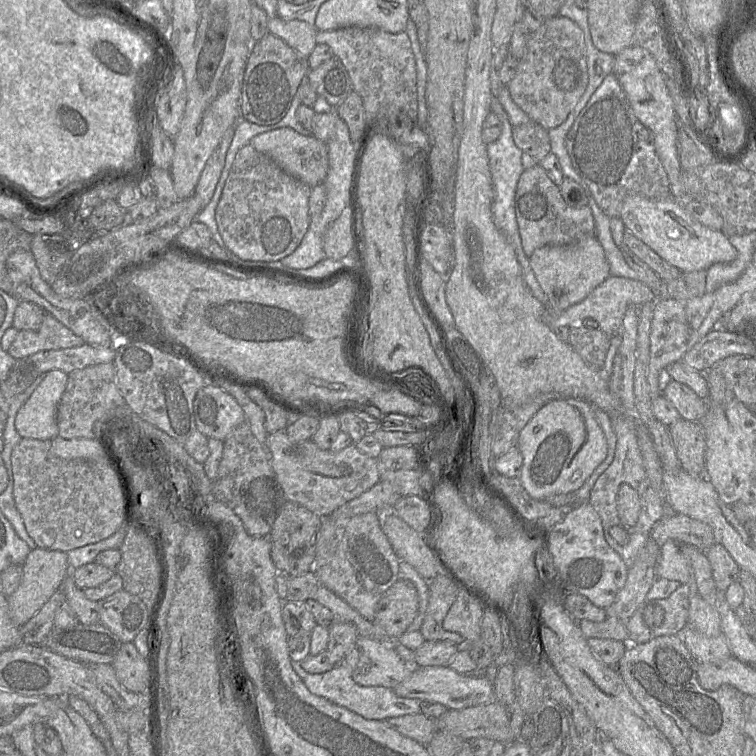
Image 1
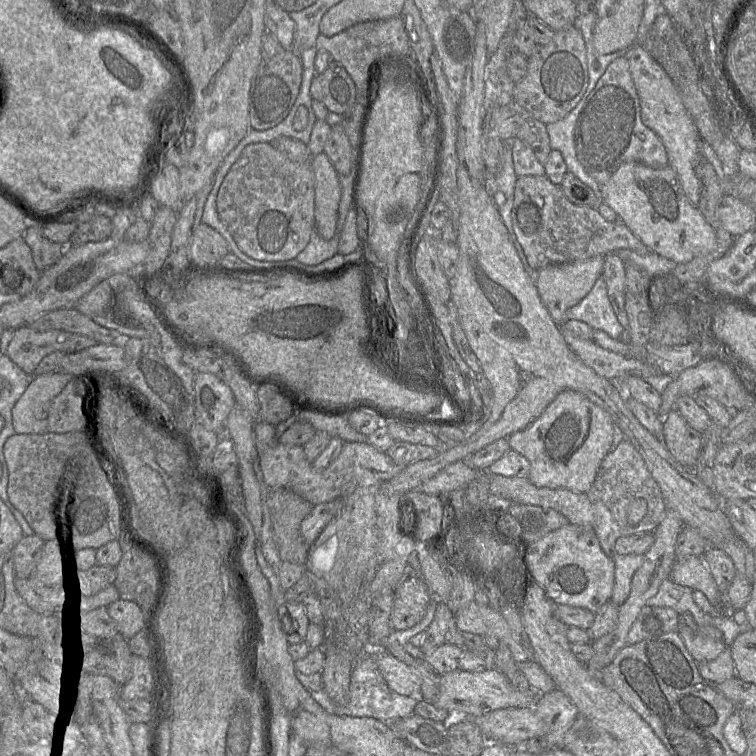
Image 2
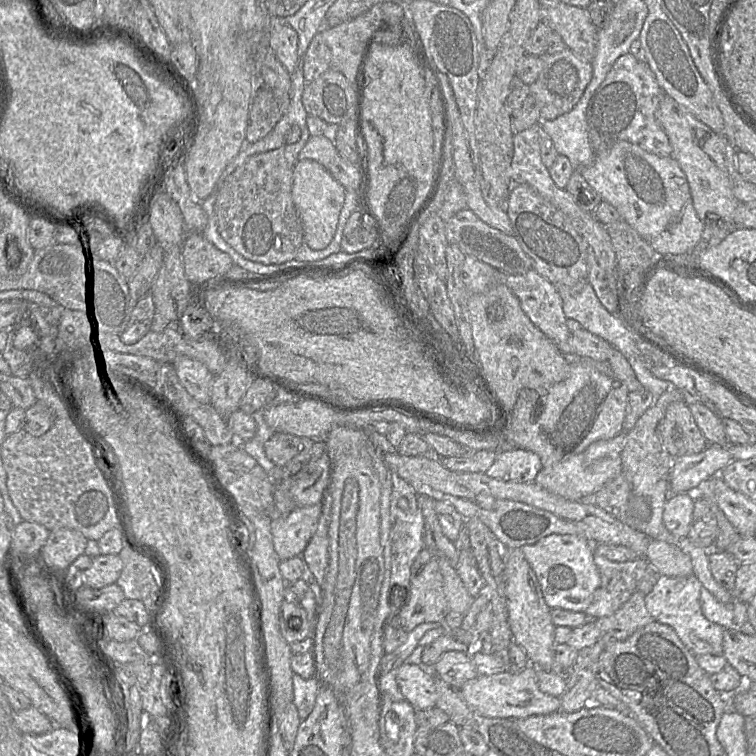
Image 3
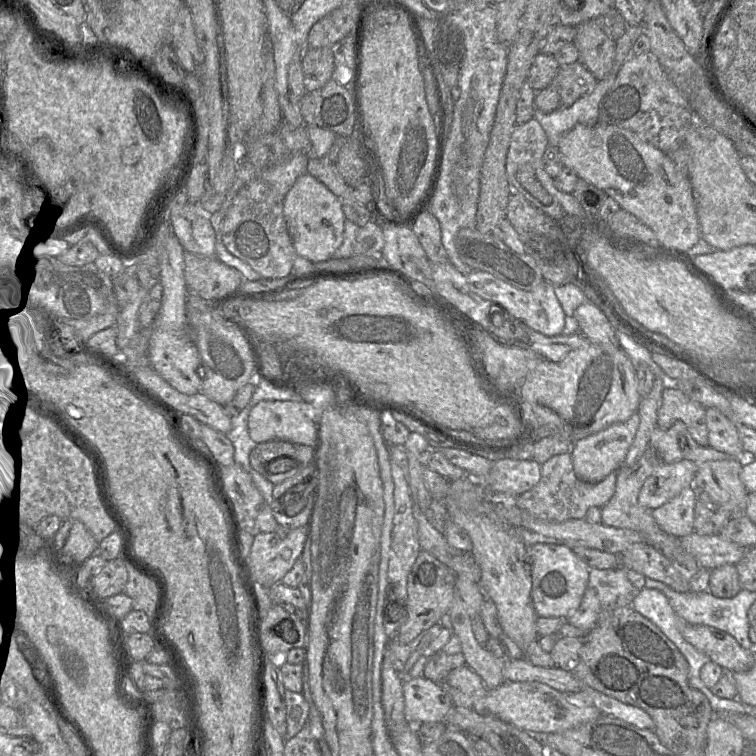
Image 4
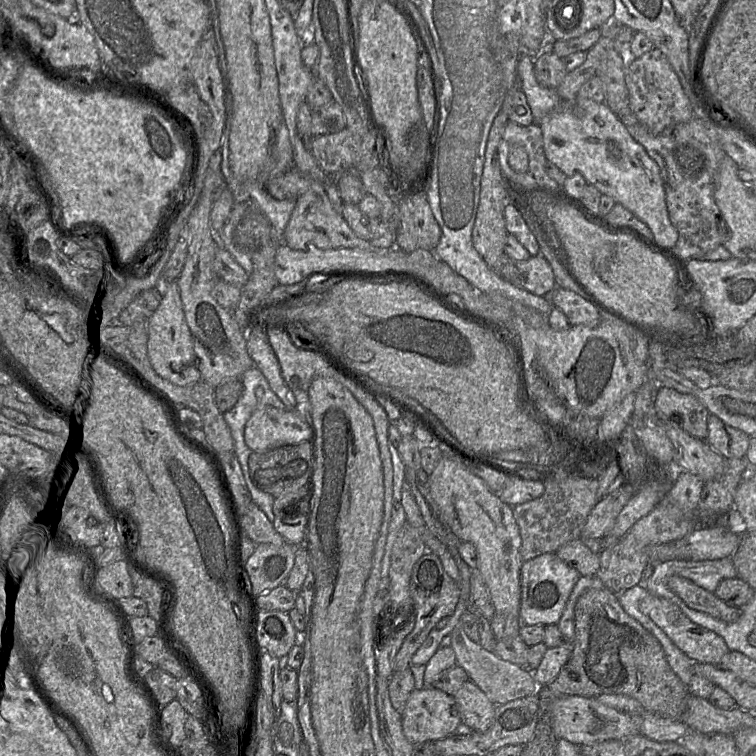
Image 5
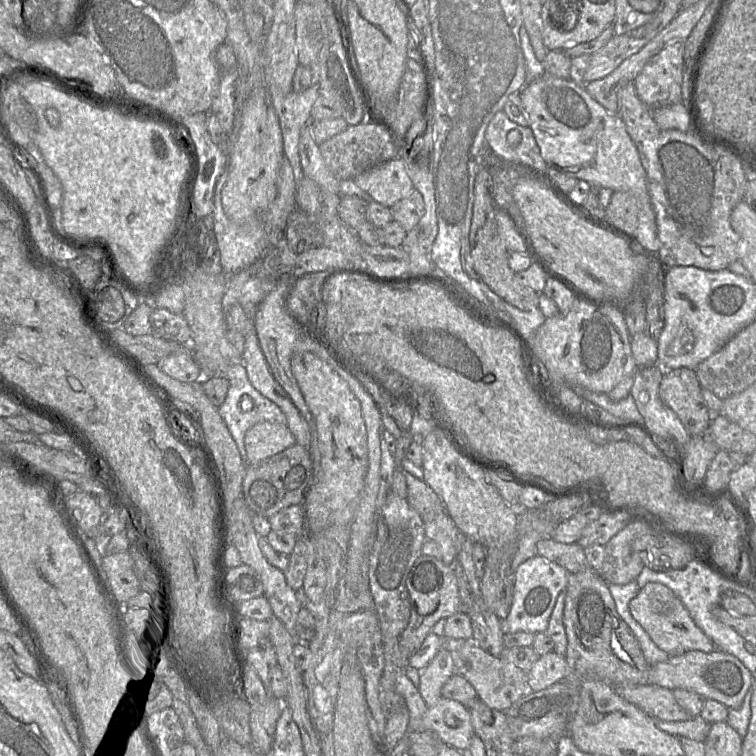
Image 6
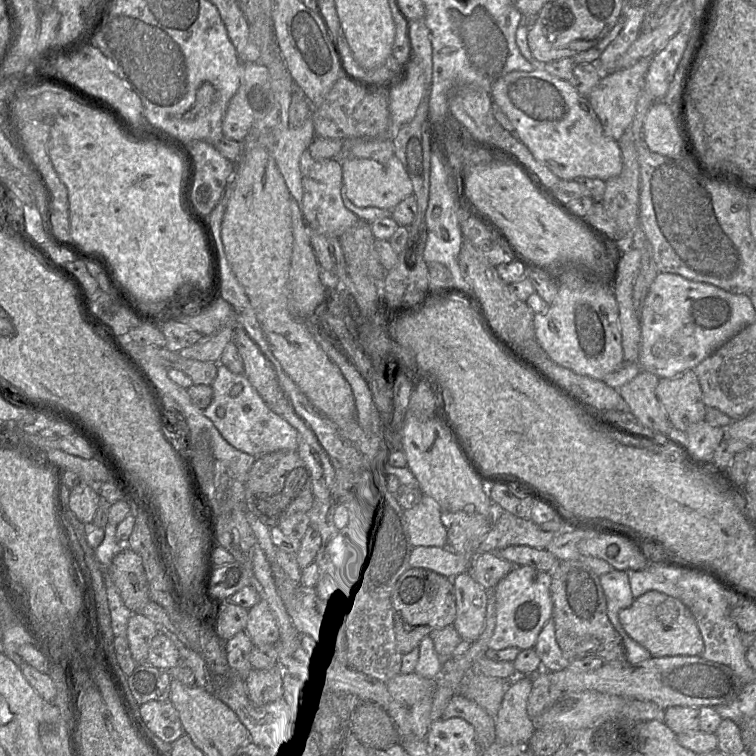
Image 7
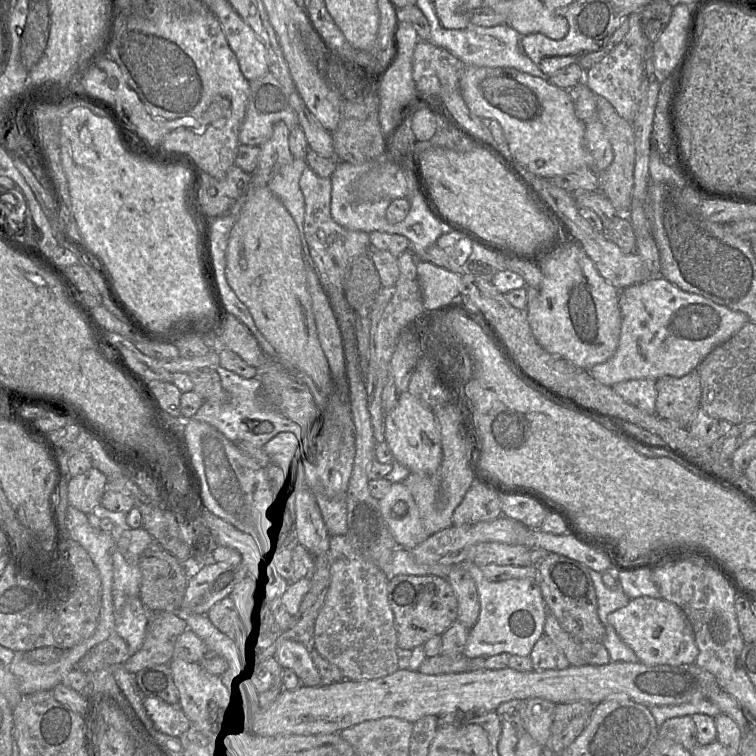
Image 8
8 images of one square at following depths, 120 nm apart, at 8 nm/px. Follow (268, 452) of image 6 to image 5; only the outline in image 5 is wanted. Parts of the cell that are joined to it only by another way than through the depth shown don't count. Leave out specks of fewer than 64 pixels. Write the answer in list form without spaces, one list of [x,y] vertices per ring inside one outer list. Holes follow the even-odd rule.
[[[272,406],[257,407],[245,424],[244,441],[251,452],[270,450],[310,441],[311,426],[296,410],[277,409]]]

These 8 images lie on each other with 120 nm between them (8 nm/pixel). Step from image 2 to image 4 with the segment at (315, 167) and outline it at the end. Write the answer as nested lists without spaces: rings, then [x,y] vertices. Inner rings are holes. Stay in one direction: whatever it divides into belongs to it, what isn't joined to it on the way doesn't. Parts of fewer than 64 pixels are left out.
[[[309,173],[297,178],[284,197],[283,215],[298,256],[318,263],[329,260],[342,244],[345,216],[339,199]]]

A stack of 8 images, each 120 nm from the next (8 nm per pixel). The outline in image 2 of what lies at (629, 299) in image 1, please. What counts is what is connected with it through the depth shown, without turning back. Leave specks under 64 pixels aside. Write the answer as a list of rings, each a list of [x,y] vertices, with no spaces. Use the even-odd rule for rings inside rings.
[[[601,277],[582,301],[565,312],[564,323],[569,320],[582,321],[615,340],[619,340],[623,333],[623,327],[610,304],[606,283]]]

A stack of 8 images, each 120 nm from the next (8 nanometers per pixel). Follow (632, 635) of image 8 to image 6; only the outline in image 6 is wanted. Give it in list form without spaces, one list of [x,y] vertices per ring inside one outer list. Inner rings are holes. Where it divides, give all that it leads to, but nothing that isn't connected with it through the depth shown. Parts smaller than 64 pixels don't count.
[[[660,583],[646,584],[630,601],[629,610],[652,641],[670,656],[689,651],[709,653],[716,649],[712,640],[696,626],[680,599],[669,588]]]

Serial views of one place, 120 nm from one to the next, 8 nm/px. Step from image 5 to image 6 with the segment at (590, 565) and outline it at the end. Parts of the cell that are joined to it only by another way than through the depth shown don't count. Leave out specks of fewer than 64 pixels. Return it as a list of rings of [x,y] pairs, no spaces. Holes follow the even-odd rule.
[[[552,539],[541,540],[537,543],[537,555],[557,563],[570,573],[589,568],[584,550],[577,543],[566,544]]]

